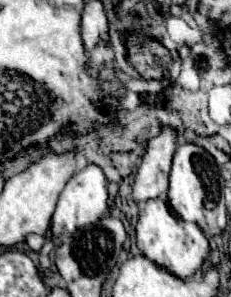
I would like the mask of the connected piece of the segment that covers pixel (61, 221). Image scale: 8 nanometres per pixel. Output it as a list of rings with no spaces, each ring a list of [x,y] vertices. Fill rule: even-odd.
[[[94,163],[86,165],[84,169],[80,169],[64,187],[64,191],[60,193],[56,211],[52,215],[52,235],[58,237],[60,233],[74,233],[76,229],[84,227],[84,225],[92,225],[96,223],[104,211],[108,211],[108,181],[102,173],[102,169]]]

